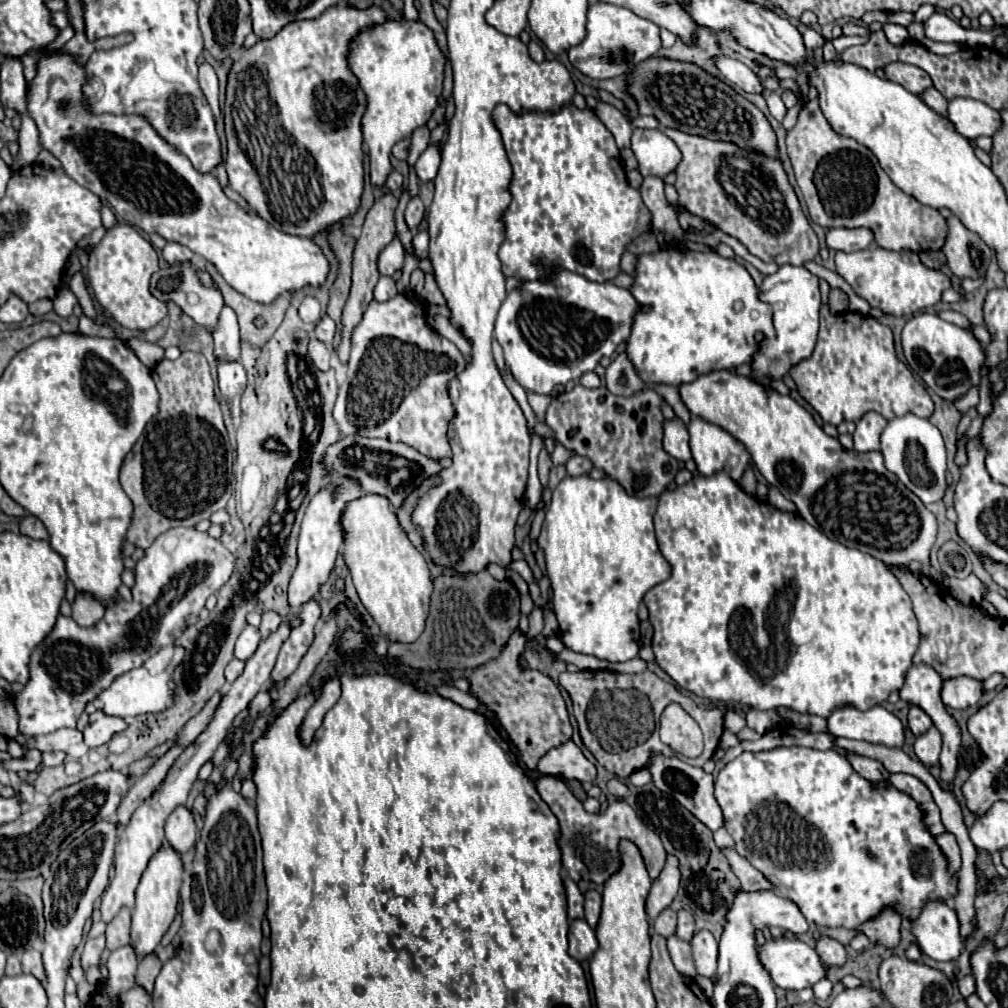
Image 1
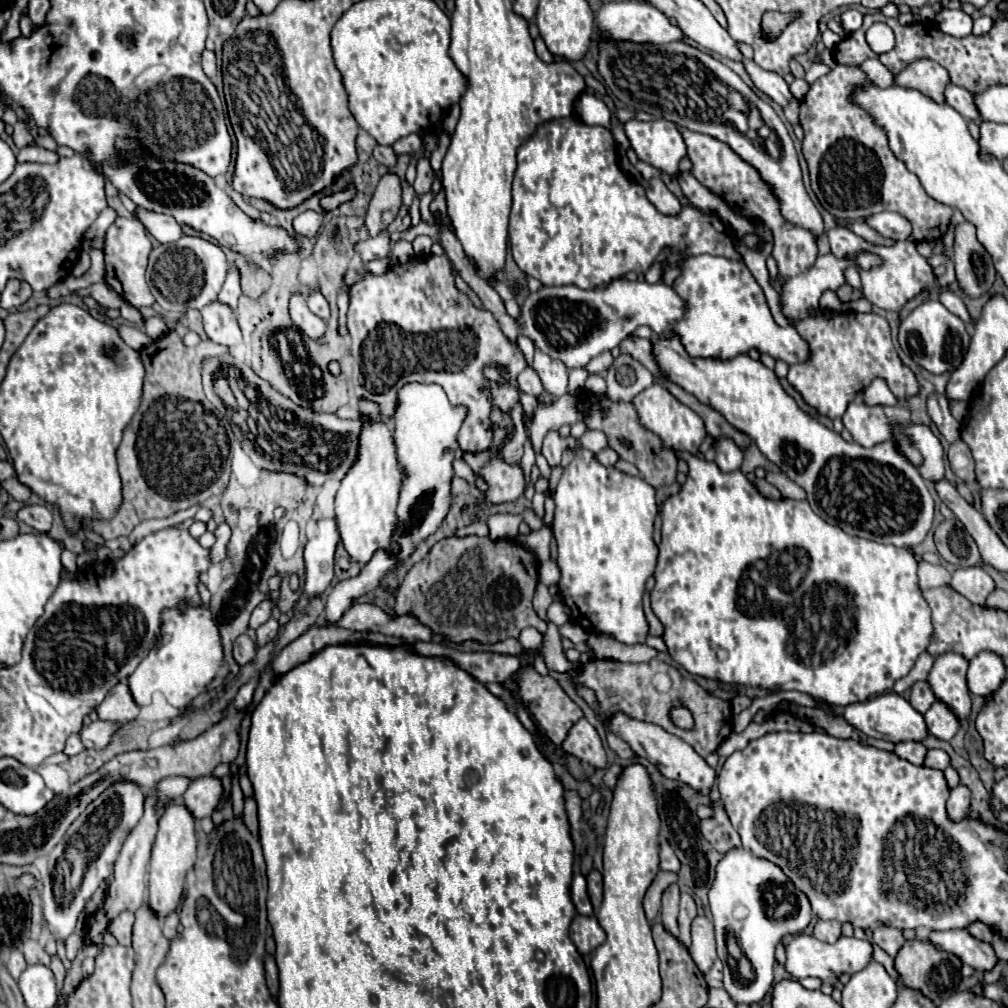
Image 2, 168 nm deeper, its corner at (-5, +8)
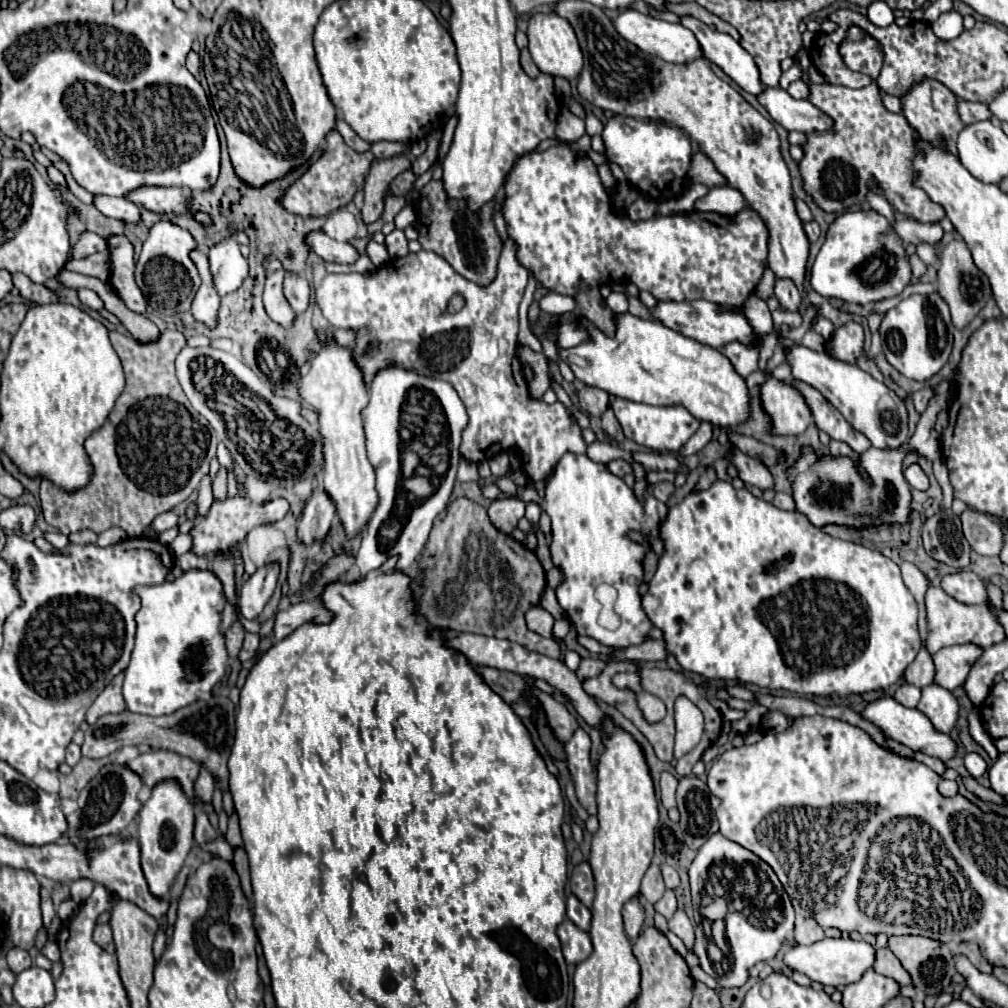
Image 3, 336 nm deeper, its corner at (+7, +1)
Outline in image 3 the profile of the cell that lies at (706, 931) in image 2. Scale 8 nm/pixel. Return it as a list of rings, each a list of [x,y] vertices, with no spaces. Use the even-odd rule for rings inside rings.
[[[676,909],[676,913],[668,921],[668,925],[670,925],[670,931],[674,931],[686,943],[688,949],[692,949],[692,945],[694,945],[694,927],[692,927],[688,915],[682,909]]]

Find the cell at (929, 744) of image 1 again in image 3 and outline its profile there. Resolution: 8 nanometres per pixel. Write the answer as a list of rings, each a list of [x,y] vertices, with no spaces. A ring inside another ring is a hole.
[[[940,685],[922,687],[922,699],[918,709],[934,723],[938,731],[950,733],[958,719],[958,701],[952,691],[944,691]]]

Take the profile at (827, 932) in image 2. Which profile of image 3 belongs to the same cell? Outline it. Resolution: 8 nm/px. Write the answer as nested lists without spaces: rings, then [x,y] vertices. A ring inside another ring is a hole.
[[[798,919],[794,927],[794,941],[800,945],[812,945],[824,939],[822,927],[814,919]]]

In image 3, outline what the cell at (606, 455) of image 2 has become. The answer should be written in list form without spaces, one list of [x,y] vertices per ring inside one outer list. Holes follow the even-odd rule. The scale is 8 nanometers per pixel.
[[[624,459],[610,461],[606,467],[608,467],[608,471],[612,471],[612,473],[614,473],[614,475],[618,475],[618,477],[624,477],[624,475],[632,473],[632,465],[630,465],[628,461],[624,461]]]

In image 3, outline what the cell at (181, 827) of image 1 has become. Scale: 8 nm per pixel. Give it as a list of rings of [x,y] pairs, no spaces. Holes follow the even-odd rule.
[[[200,769],[200,777],[196,781],[196,799],[200,801],[212,801],[212,793],[214,793],[214,777],[206,771]]]

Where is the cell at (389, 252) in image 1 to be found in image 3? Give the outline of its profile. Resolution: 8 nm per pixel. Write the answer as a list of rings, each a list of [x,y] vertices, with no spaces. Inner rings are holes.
[[[320,229],[318,231],[310,231],[304,237],[304,241],[324,261],[332,261],[332,263],[354,263],[358,259],[358,251],[350,243],[340,243],[336,239],[330,239]]]

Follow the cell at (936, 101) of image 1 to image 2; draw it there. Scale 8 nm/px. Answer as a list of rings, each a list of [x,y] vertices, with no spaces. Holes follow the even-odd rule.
[[[948,84],[944,90],[944,98],[946,98],[946,104],[952,106],[954,110],[958,110],[966,120],[978,122],[978,110],[976,110],[972,94],[968,90],[964,90],[956,84]]]

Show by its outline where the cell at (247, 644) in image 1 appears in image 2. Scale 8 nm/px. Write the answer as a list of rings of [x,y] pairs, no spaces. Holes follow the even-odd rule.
[[[262,602],[254,612],[252,612],[252,618],[250,618],[250,628],[258,628],[262,626],[268,618],[270,618],[270,610],[272,610],[272,604],[270,602]]]

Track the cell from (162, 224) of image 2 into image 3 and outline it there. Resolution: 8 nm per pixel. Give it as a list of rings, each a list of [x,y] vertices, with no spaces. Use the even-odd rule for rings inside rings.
[[[94,195],[94,207],[118,221],[124,223],[138,223],[140,221],[140,209],[132,201],[124,197],[110,197],[110,195]]]

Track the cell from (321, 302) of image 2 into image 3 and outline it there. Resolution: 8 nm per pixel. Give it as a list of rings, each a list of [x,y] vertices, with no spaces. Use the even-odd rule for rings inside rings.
[[[286,271],[284,275],[284,297],[288,299],[290,307],[296,313],[302,313],[308,307],[308,299],[310,299],[310,285],[304,277],[296,277],[290,271]]]

